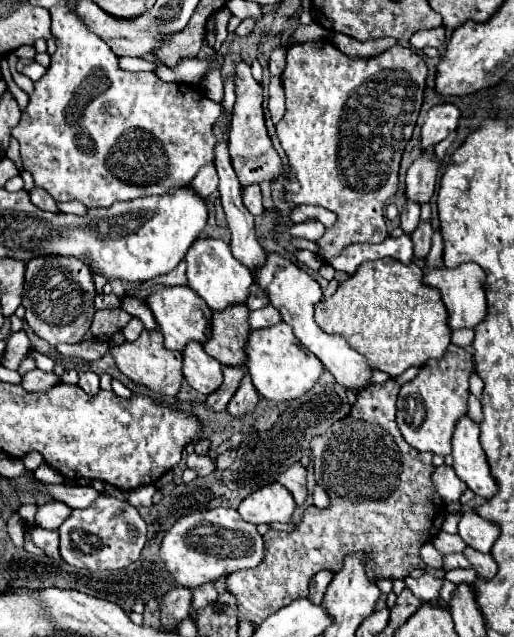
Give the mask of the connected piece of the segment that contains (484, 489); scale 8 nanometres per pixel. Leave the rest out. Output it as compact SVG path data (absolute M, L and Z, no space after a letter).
M464 415L452 437L452 457L454 457L454 471L456 475L480 497L490 499L496 493L496 481L490 475L490 467L480 447L480 429L478 423Z

